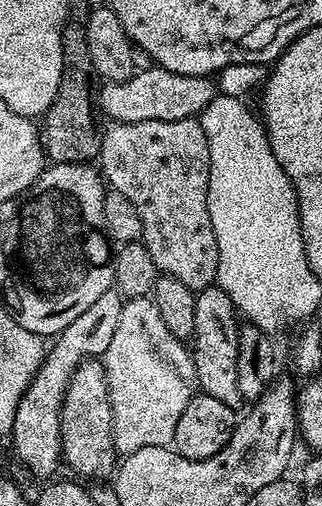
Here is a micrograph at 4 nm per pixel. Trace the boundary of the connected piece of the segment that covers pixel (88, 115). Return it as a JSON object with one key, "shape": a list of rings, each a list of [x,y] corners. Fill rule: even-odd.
{"shape":[[[69,19],[62,34],[62,82],[58,82],[58,94],[54,94],[54,102],[42,117],[42,143],[49,161],[82,164],[99,157],[102,132],[99,127],[96,129],[98,112],[94,107],[92,80],[94,73],[90,62],[90,46],[86,46],[86,30],[79,19]]]}

